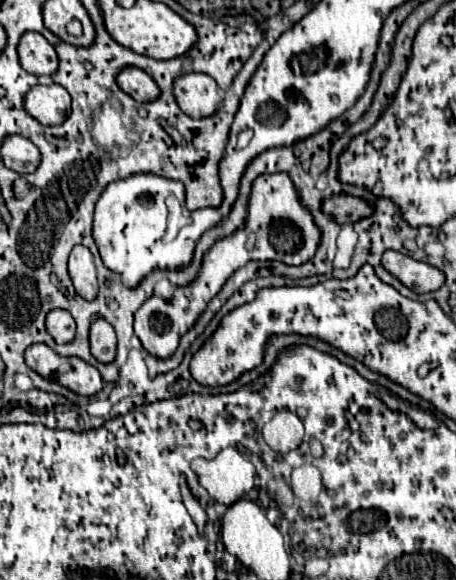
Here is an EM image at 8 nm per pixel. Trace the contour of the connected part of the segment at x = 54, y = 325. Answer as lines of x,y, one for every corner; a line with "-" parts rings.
52,310
46,316
46,328
58,344
66,344
76,334
76,322
66,310

